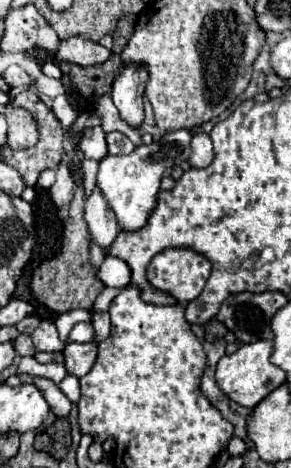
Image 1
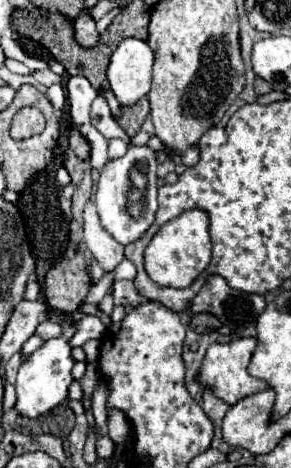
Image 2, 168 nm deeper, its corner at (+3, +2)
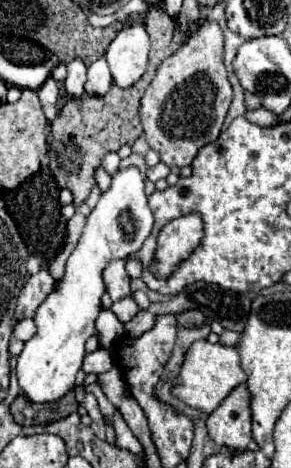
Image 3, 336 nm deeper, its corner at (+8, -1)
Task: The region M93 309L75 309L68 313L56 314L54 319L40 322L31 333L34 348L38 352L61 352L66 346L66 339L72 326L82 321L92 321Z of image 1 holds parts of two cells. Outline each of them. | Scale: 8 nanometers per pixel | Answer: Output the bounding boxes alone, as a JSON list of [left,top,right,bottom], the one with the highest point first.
[[55,309,93,343],[31,319,66,353]]

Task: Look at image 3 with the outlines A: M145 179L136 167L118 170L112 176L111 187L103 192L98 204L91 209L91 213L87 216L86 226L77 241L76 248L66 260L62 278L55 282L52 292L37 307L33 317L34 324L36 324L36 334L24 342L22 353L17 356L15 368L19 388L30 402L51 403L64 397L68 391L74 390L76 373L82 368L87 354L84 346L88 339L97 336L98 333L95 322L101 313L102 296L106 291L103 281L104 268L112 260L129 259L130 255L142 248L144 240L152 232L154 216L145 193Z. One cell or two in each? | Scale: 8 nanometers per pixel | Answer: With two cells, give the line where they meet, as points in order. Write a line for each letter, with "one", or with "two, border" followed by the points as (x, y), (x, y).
A: one

